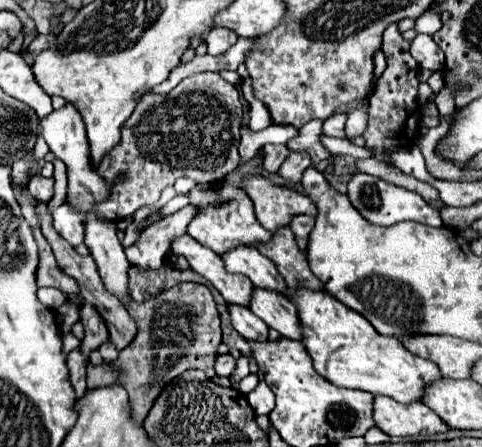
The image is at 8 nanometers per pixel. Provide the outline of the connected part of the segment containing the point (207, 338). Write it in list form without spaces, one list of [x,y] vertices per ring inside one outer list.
[[[193,282],[177,284],[145,302],[135,302],[129,298],[125,300],[125,306],[135,318],[139,330],[131,346],[121,350],[119,358],[115,360],[115,366],[121,368],[117,382],[129,392],[131,414],[135,422],[143,424],[161,388],[185,370],[197,368],[207,372],[211,378],[217,376],[215,358],[219,356],[217,346],[221,344],[221,320],[209,288]]]

